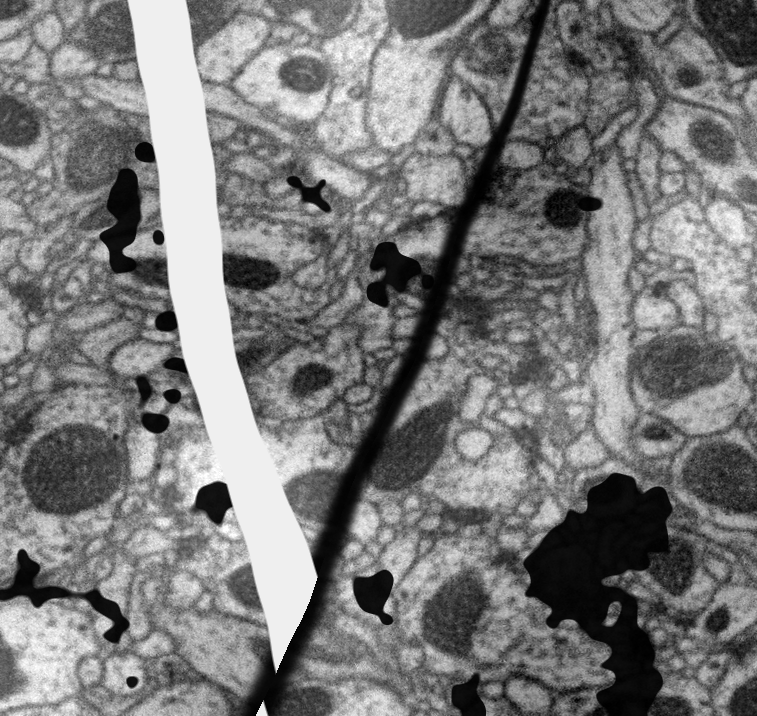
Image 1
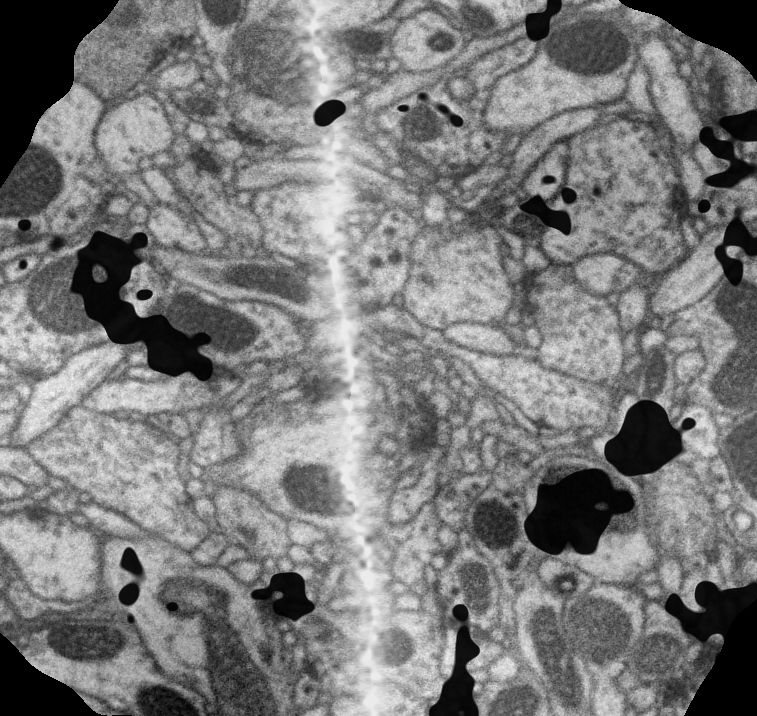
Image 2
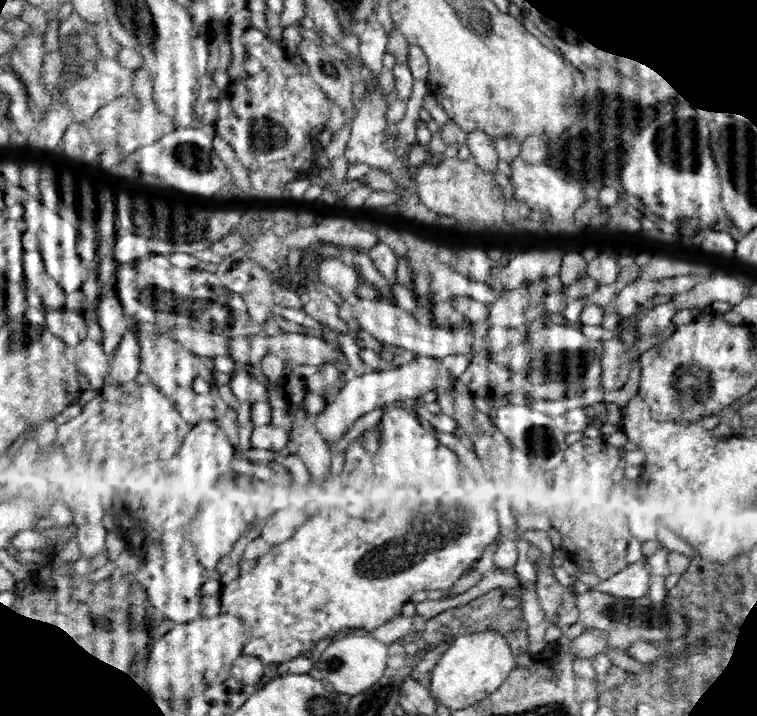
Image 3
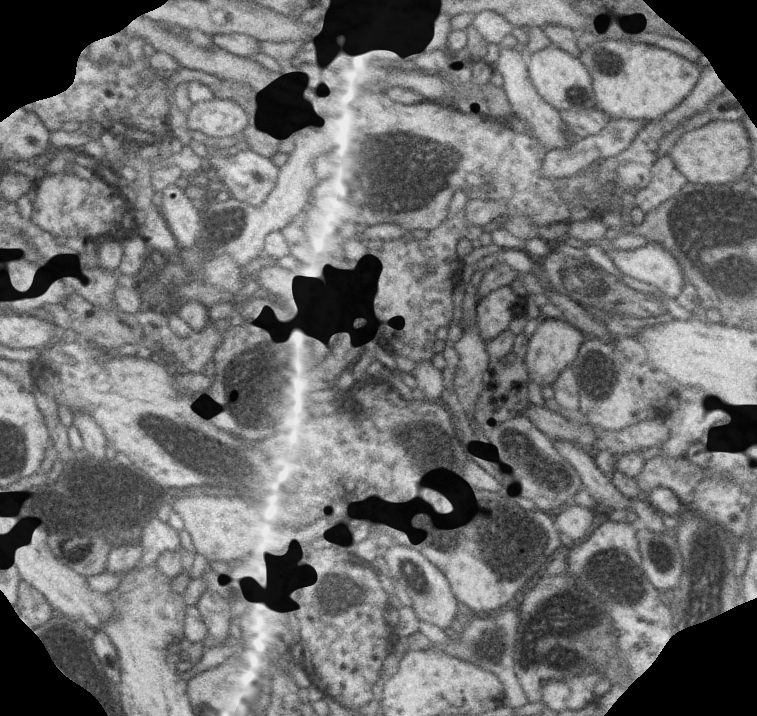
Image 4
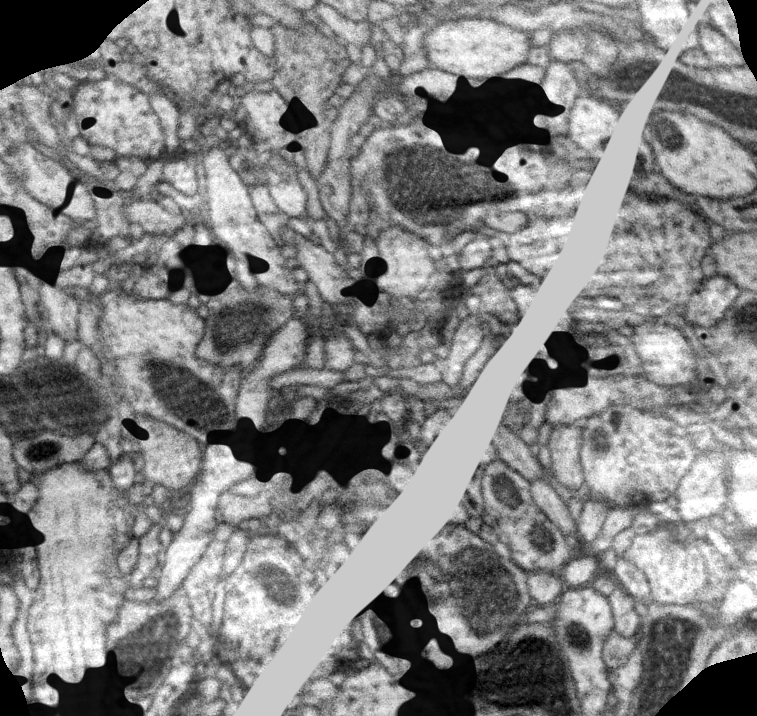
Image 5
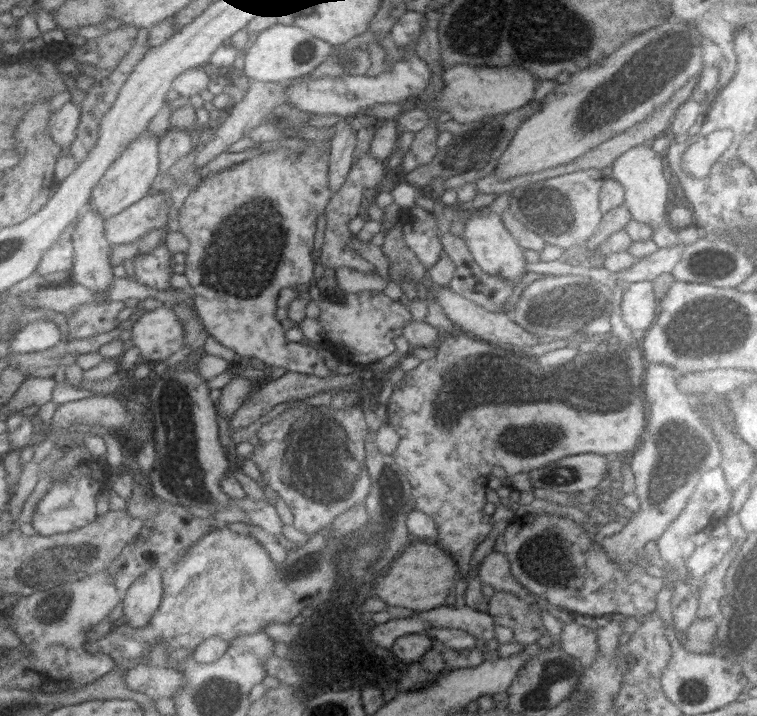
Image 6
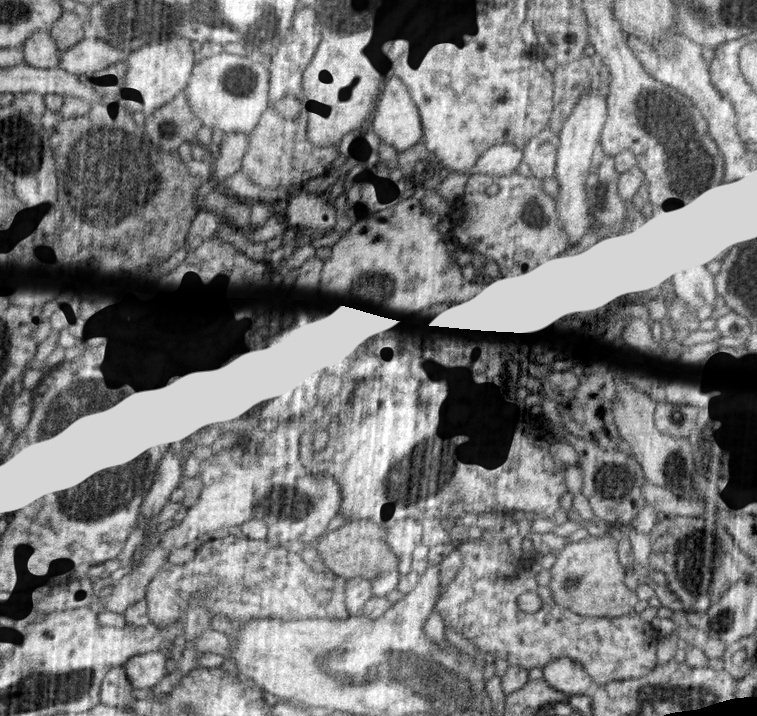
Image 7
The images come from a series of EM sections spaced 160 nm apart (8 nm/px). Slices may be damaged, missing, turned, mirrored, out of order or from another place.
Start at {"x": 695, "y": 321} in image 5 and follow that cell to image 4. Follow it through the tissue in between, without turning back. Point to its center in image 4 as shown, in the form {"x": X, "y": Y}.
{"x": 667, "y": 180}

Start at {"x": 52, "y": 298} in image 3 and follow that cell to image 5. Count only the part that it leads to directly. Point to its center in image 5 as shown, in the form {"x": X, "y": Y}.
{"x": 627, "y": 623}

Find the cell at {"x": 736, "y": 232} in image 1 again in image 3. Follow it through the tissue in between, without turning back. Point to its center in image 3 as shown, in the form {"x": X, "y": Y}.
{"x": 56, "y": 237}

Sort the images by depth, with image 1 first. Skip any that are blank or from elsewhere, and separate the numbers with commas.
1, 7, 2, 3, 5, 4, 6

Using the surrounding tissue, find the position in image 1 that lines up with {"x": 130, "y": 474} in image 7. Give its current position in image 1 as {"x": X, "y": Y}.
{"x": 104, "y": 465}

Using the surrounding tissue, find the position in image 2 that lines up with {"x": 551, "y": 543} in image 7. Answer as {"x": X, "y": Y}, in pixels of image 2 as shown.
{"x": 398, "y": 598}

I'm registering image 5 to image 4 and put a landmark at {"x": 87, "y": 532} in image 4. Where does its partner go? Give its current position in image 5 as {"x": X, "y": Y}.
{"x": 49, "y": 442}

